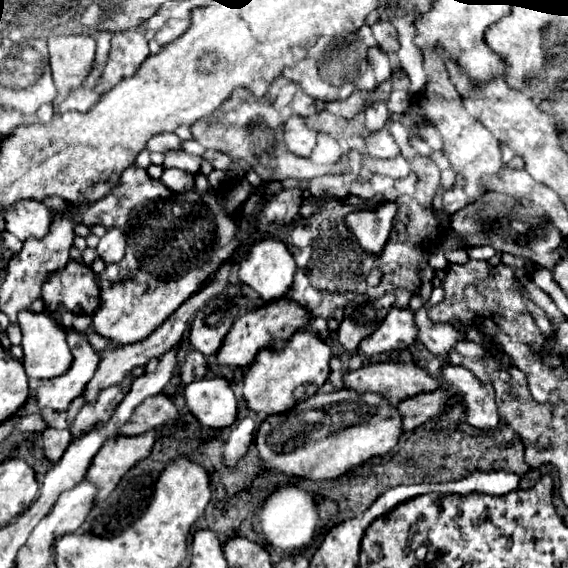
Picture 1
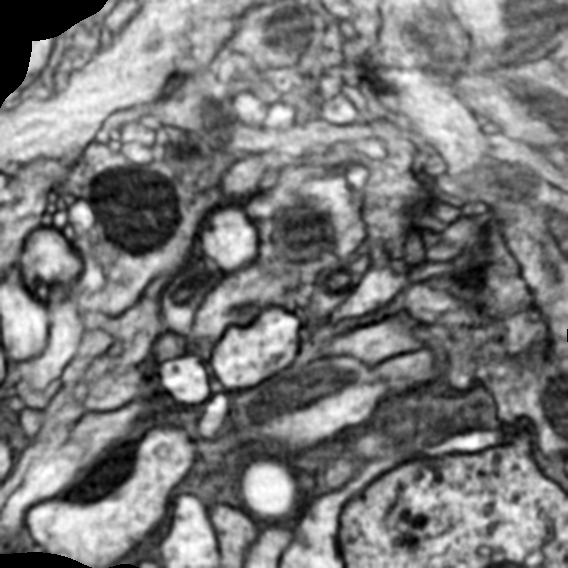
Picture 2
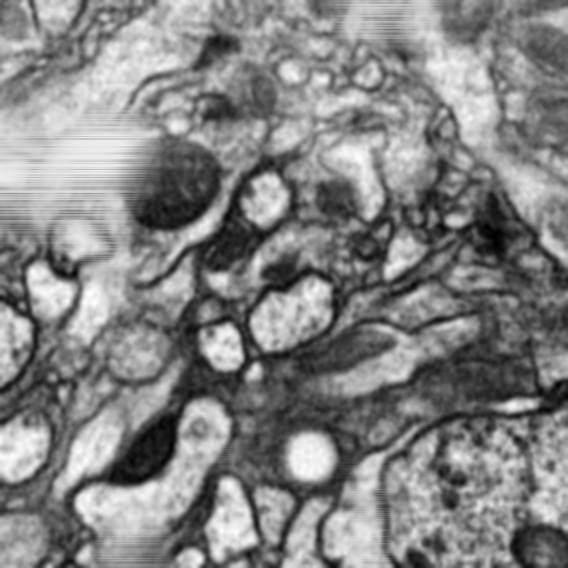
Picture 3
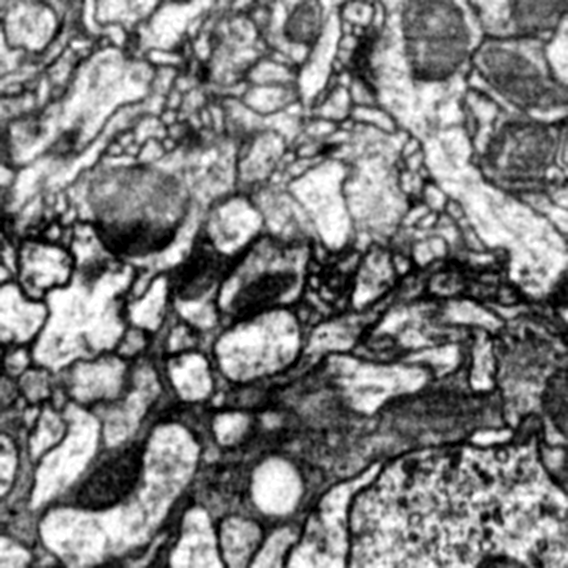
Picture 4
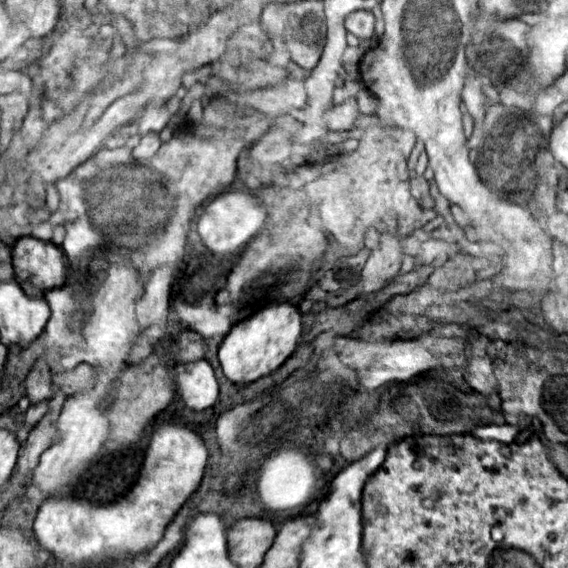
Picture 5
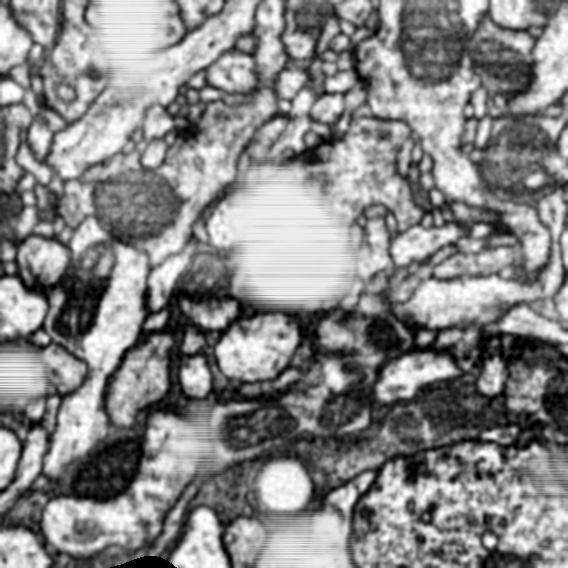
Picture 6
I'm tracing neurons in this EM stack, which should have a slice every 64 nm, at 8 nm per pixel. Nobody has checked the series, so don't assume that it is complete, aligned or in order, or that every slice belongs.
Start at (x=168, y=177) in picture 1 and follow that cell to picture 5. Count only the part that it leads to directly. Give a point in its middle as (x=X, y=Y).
(x=148, y=148)

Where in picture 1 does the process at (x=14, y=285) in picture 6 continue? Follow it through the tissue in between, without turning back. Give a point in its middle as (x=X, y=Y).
(x=47, y=355)

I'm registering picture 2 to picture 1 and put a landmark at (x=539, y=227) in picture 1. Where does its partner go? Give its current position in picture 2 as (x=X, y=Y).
(x=531, y=184)

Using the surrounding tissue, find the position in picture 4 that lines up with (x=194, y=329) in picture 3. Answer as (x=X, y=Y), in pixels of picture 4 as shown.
(x=161, y=358)

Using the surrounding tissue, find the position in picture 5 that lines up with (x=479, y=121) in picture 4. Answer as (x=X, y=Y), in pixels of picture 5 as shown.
(x=474, y=117)

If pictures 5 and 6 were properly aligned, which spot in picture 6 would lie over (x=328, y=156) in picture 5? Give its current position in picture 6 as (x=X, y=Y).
(x=315, y=148)

